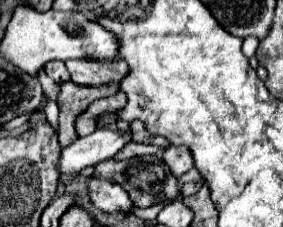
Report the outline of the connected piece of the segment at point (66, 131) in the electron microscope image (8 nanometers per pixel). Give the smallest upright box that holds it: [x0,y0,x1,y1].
[58,82,118,148]

